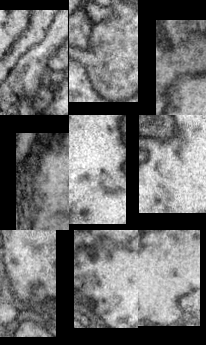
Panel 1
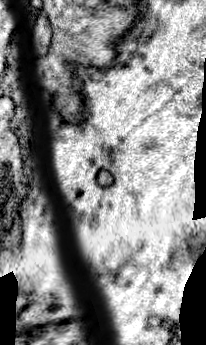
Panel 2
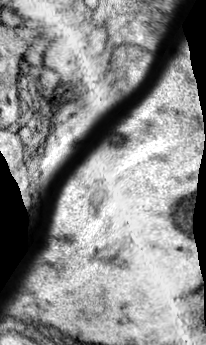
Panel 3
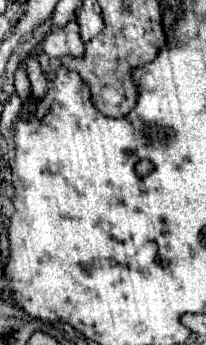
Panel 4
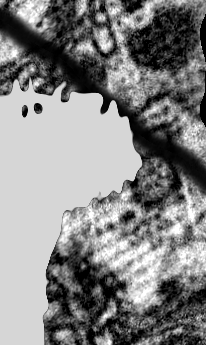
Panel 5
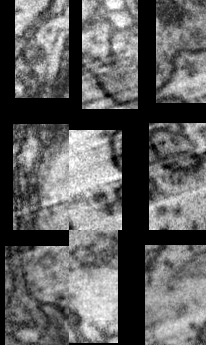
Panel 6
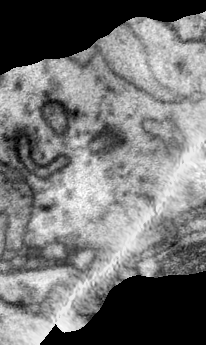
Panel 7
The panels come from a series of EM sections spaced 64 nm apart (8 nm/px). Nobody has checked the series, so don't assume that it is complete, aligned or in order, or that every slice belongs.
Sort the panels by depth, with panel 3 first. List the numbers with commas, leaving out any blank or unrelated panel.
3, 2, 4, 1, 6, 7, 5

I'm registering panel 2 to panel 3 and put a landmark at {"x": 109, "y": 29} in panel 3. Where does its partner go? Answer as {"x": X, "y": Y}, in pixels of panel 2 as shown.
{"x": 47, "y": 36}

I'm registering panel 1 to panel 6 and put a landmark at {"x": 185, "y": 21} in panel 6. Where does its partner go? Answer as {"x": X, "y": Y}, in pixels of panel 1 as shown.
{"x": 186, "y": 52}

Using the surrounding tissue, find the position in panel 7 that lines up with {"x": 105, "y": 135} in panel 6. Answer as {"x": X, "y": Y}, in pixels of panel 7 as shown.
{"x": 42, "y": 184}

